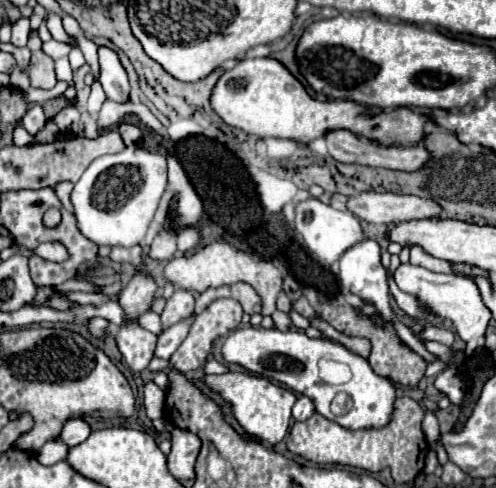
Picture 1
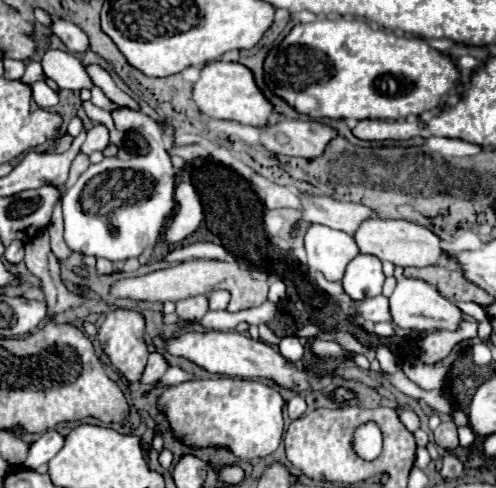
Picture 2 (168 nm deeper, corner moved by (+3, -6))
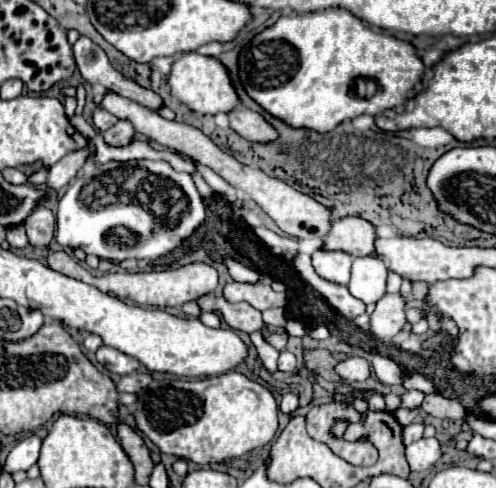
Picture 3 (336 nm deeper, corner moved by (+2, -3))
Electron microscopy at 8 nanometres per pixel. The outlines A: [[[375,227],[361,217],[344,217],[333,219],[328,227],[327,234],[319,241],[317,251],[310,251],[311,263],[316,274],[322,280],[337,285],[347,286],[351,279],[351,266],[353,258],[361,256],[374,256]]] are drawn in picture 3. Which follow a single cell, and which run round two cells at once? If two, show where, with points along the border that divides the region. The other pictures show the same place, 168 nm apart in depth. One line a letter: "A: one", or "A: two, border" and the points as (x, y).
A: two, border (319, 246), (326, 251), (338, 250), (347, 252), (353, 257)

